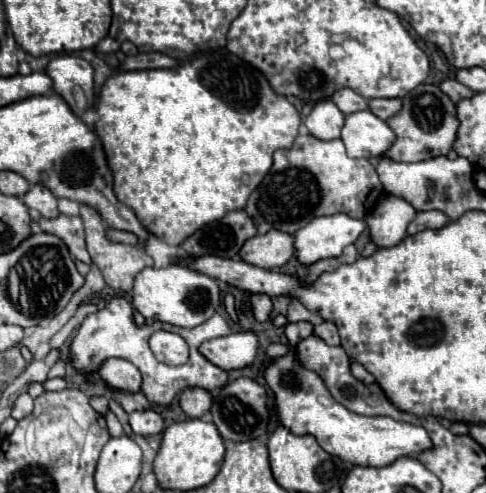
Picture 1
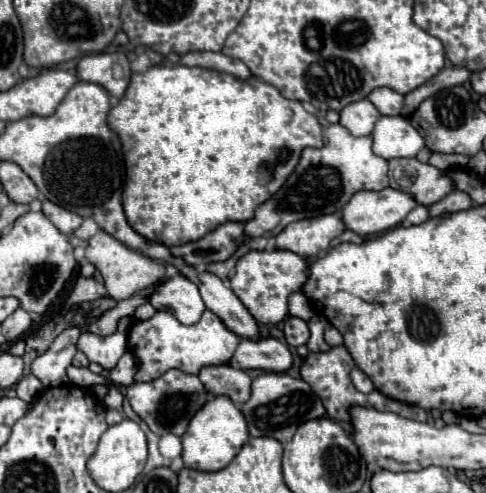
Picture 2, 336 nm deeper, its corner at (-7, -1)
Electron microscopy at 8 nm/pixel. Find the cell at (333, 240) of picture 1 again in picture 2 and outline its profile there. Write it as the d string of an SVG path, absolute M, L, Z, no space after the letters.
M360 191L342 207L342 221L346 229L366 237L392 229L416 207L416 201L402 191Z

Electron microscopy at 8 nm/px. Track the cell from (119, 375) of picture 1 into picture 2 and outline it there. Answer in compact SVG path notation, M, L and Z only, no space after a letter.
M122 317L118 323L118 329L112 335L100 337L100 335L92 335L92 333L82 333L80 341L78 341L78 349L94 363L102 365L106 371L114 369L118 359L124 355L126 351L126 341L128 341L128 329L130 325L130 317Z

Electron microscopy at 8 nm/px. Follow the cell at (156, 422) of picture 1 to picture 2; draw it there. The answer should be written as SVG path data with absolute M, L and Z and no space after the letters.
M170 369L162 377L150 381L150 383L132 383L126 389L128 401L134 409L134 413L150 427L156 435L182 435L192 419L192 415L208 401L208 393L204 391L200 379L196 375L184 373L180 369Z

